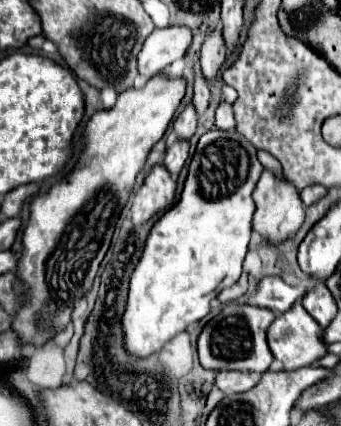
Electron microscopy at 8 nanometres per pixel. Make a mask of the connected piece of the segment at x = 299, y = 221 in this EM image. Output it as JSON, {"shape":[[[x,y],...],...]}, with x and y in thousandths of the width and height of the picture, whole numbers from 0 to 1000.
{"shape":[[[777,399],[754,427],[754,441],[742,451],[742,469],[754,479],[754,493],[742,502],[742,540],[754,549],[765,549],[789,573],[824,573],[848,559],[859,559],[877,535],[889,531],[894,516],[894,493],[889,493],[889,474],[865,446],[865,437],[853,437],[836,418],[812,423],[789,399]]]}

